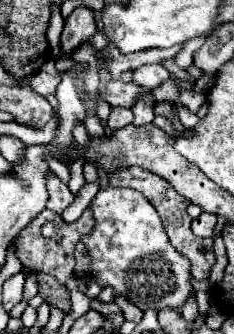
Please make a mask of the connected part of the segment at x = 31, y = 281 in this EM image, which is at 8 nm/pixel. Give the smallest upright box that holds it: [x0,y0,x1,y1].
[24,272,38,300]

